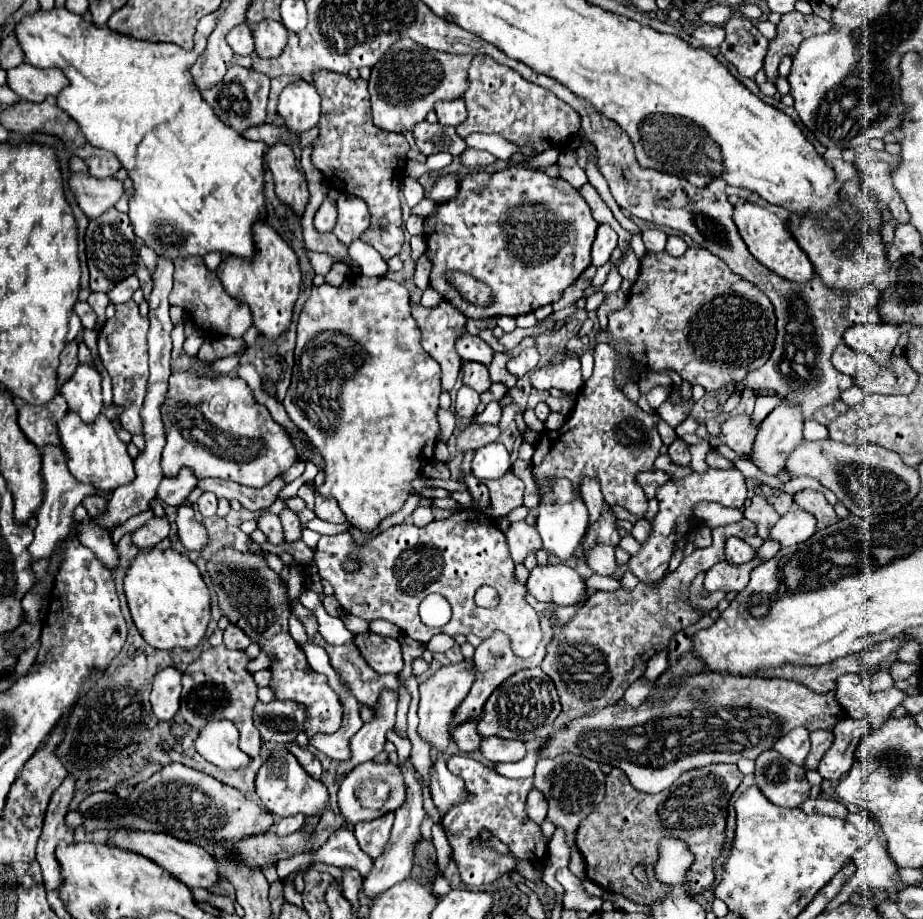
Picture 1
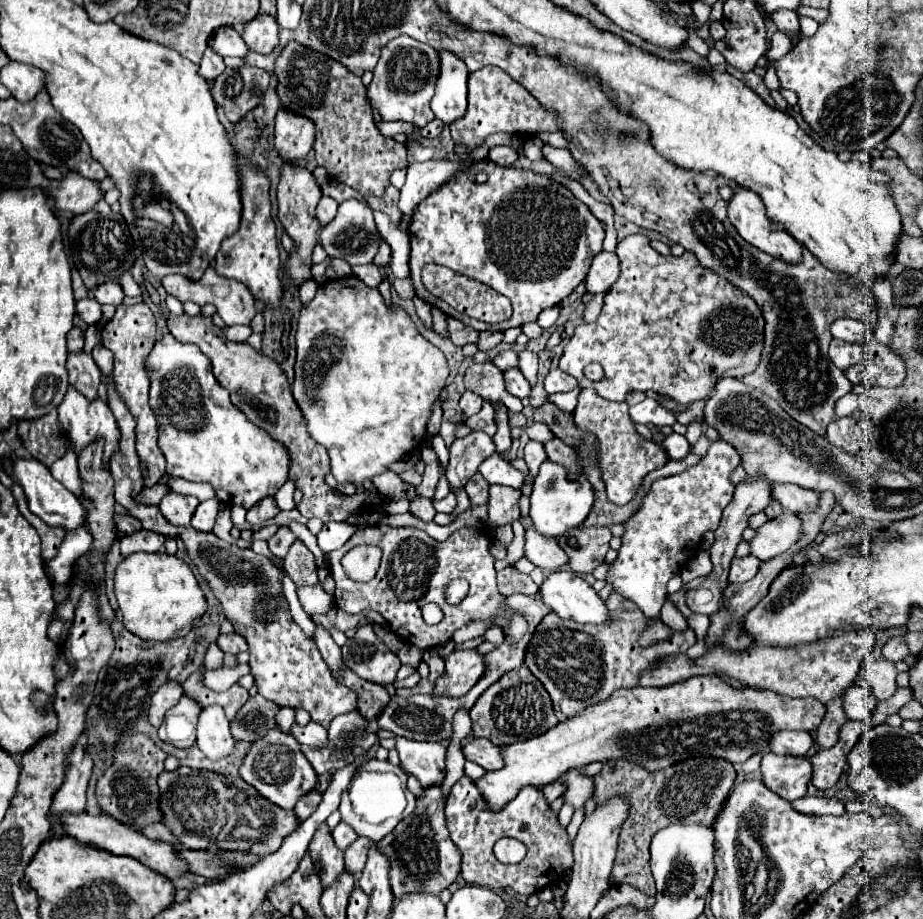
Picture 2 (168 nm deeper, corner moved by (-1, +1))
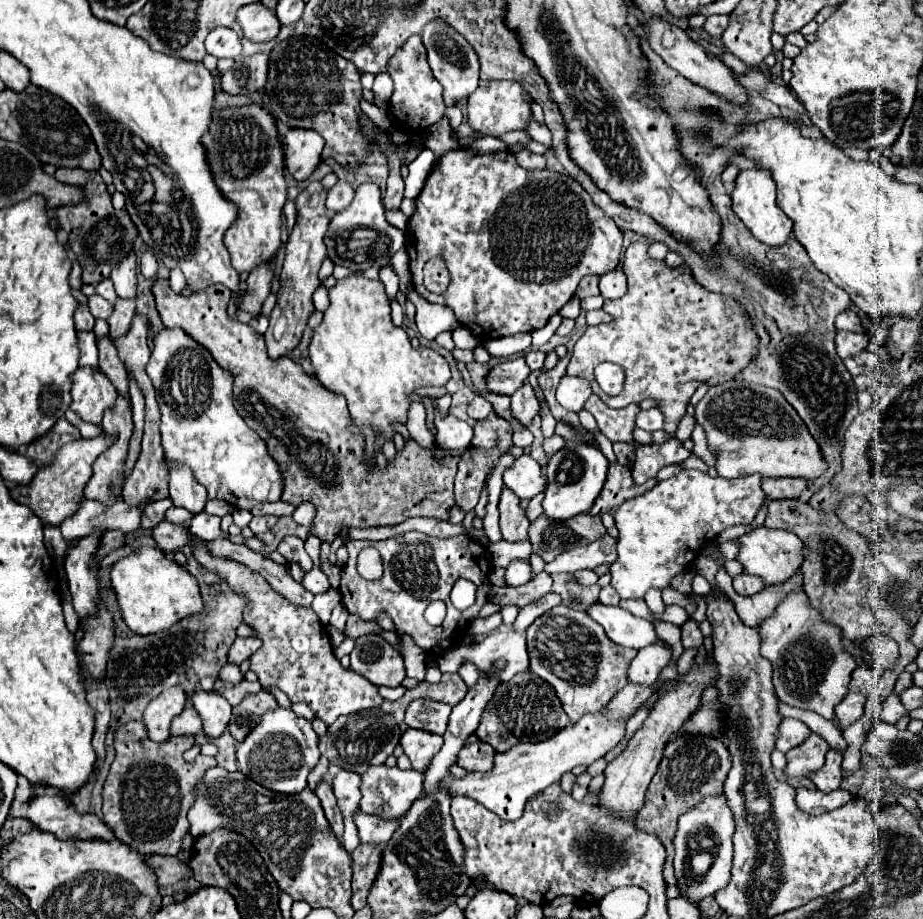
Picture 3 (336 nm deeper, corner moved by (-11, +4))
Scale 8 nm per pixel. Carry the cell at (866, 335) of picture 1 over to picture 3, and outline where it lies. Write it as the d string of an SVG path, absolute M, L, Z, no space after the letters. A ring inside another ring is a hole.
M847 310L847 312L839 314L839 316L837 316L837 320L835 320L835 328L837 328L837 330L859 332L859 334L863 334L863 332L865 332L865 328L861 326L859 316L857 316L853 310Z

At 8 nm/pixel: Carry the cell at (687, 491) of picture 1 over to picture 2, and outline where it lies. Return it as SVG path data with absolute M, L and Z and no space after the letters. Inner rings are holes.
M715 441L697 465L679 475L657 479L645 495L641 507L623 523L625 531L621 537L619 555L609 567L605 581L613 585L617 595L637 603L637 607L643 611L647 627L639 635L641 647L651 647L653 643L671 639L673 631L661 621L659 613L665 603L667 581L685 569L685 565L691 561L689 557L697 553L703 533L719 527L721 513L733 499L735 487L729 481L729 475L737 465L737 451L725 441Z

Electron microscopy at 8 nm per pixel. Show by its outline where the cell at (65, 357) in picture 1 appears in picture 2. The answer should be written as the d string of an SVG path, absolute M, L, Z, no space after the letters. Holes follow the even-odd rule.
M73 327L69 331L69 335L67 335L67 347L69 347L69 353L83 351L83 329Z

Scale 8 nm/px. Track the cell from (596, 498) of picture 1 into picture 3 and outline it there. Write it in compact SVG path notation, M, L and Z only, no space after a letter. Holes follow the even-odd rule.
M553 436L553 438L547 438L547 440L543 440L543 448L545 448L545 452L547 452L547 456L553 456L555 452L559 452L561 448L565 446L565 440L561 438L561 436Z

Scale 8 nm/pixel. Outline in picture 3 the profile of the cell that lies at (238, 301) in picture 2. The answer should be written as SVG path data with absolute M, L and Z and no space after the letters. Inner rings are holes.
M261 264L249 274L247 290L243 294L243 300L239 302L241 312L247 312L251 316L261 314L261 304L271 294L271 278L273 278L273 264Z

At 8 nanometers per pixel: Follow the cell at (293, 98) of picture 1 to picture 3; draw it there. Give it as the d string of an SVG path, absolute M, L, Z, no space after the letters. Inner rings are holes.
M289 128L285 134L285 164L293 178L305 180L321 162L325 140L315 130Z

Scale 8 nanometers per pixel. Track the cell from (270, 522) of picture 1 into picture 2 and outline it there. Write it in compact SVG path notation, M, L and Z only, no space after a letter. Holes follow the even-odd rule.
M281 527L269 541L267 541L267 545L269 545L269 551L273 553L273 555L277 555L277 557L285 557L287 555L287 551L289 551L289 547L295 543L295 535L293 535L293 531L289 529L289 527Z

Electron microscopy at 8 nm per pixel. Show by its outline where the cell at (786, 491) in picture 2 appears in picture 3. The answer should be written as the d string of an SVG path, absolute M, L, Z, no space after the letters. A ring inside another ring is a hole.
M767 478L763 480L761 488L769 500L799 498L801 492L807 490L807 480L803 478Z

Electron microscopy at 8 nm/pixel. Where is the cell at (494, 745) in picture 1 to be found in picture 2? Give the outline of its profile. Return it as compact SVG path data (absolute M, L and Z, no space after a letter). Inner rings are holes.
M473 739L471 743L463 745L463 755L467 761L477 763L485 771L497 771L503 767L499 747L495 747L489 739Z

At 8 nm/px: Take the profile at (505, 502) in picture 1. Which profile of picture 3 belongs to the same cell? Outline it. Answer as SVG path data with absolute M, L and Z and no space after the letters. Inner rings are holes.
M507 486L503 488L501 502L499 502L499 512L501 512L501 534L503 540L525 540L527 530L529 530L529 518L525 510L521 508L519 498L515 492L511 492Z

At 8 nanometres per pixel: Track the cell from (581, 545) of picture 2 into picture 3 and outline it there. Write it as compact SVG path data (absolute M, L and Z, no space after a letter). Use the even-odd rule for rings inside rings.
M545 514L539 516L529 528L529 540L533 544L533 552L537 552L545 562L551 562L559 552L567 548L581 548L591 544L607 534L599 516L583 514L571 520L555 522Z

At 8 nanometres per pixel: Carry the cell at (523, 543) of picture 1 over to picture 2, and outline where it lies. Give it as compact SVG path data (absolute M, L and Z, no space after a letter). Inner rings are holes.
M529 527L525 531L525 557L545 569L545 571L557 571L563 565L569 563L569 557L565 555L565 551L557 545L555 539L545 539L537 529Z

